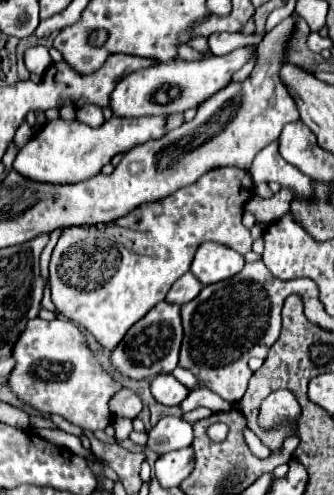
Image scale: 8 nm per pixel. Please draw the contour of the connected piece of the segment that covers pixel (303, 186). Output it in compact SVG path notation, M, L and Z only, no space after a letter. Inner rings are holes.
M276 142L268 144L260 154L256 154L252 168L248 170L252 184L258 186L260 182L276 182L282 188L288 188L294 192L294 198L314 200L314 180L306 174L300 174L296 166L288 164L280 154Z

